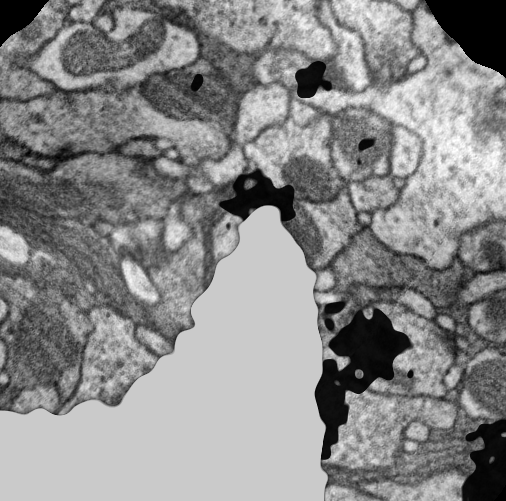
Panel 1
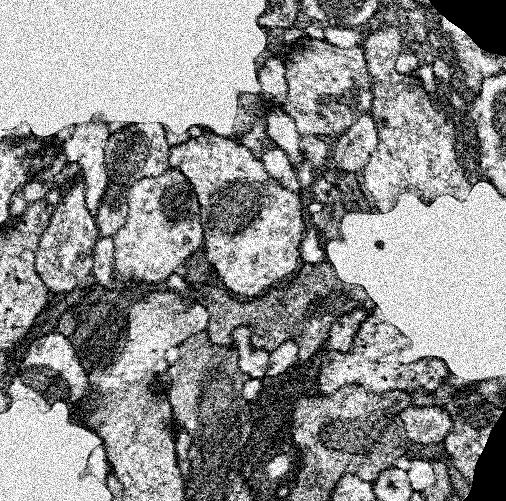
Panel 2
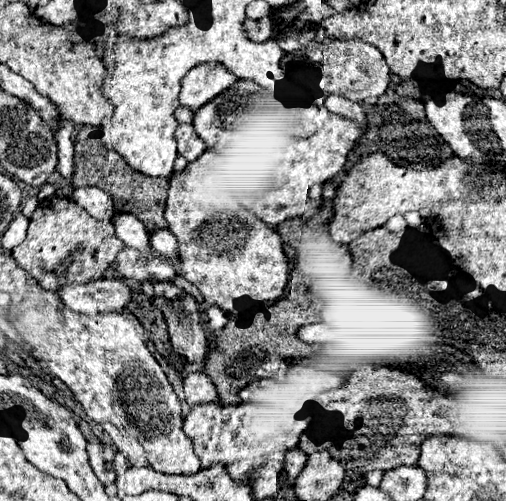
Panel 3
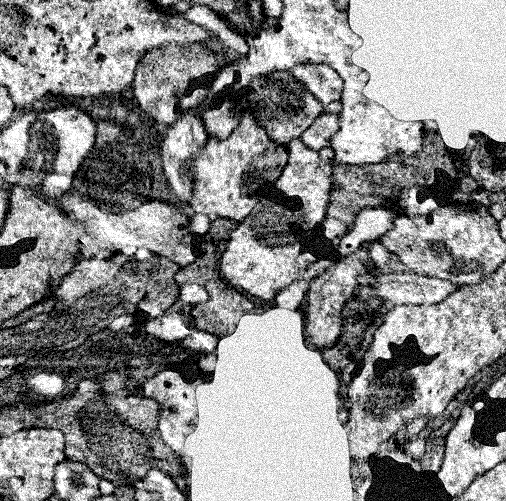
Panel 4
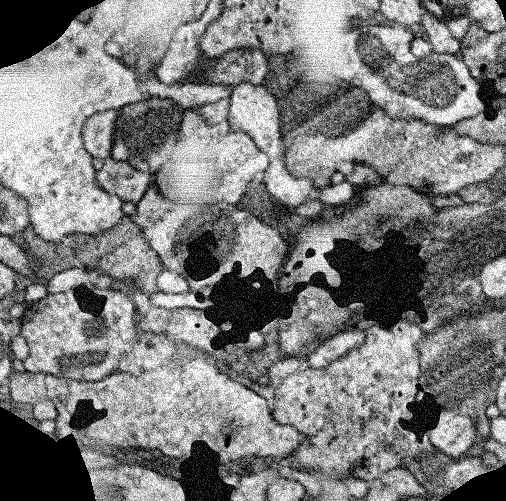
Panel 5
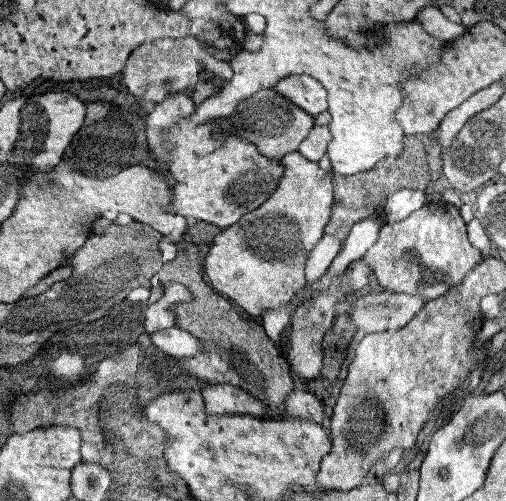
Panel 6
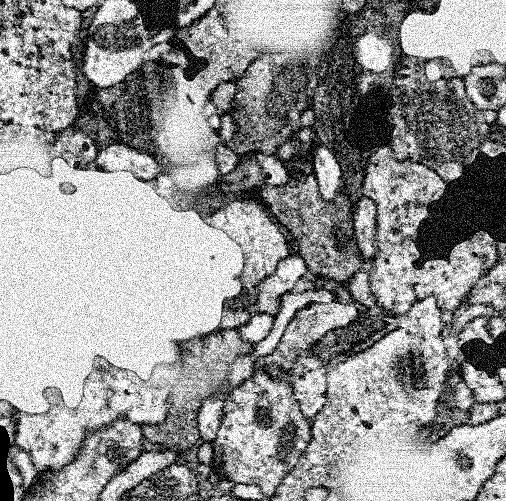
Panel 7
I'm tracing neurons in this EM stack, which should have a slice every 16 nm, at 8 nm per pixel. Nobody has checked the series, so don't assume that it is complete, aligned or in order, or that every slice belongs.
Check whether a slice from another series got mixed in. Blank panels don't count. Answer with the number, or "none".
none

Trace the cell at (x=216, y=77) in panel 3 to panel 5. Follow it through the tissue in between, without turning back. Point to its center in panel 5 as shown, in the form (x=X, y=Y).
(x=98, y=133)

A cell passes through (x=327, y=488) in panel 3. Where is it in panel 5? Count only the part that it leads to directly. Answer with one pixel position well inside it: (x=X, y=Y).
(x=454, y=435)

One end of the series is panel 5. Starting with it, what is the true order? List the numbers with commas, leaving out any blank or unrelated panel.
5, 1, 7, 4, 6, 2, 3

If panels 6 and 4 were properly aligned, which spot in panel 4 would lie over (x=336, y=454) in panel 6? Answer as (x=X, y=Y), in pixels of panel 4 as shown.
(x=352, y=422)

